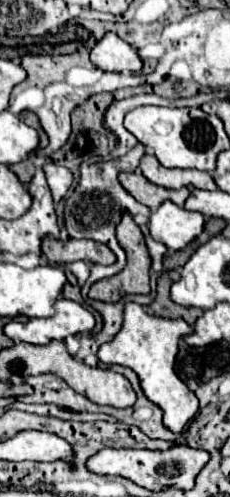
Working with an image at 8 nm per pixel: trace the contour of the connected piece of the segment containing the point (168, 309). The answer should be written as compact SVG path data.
M162 274L158 278L158 294L146 310L150 314L158 314L164 318L184 318L186 322L190 322L194 326L196 318L202 316L202 310L200 308L184 308L184 306L178 306L176 302L172 302L170 300L170 286L172 286L172 278L168 274Z

